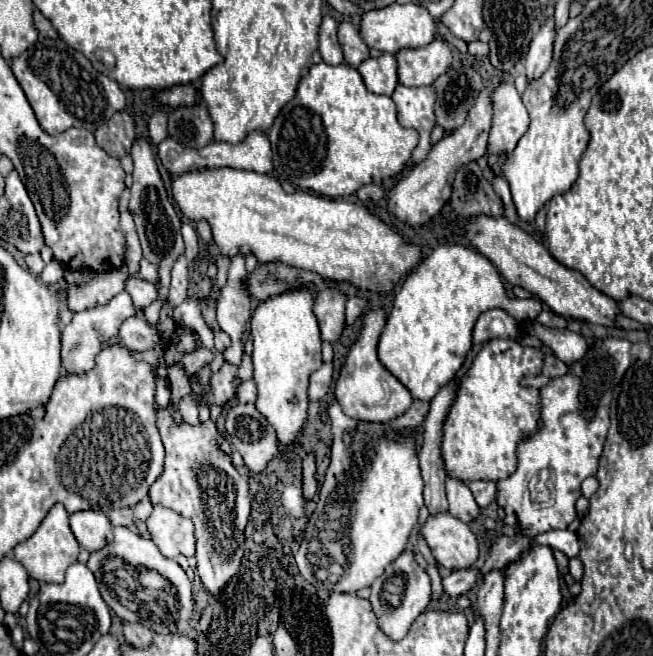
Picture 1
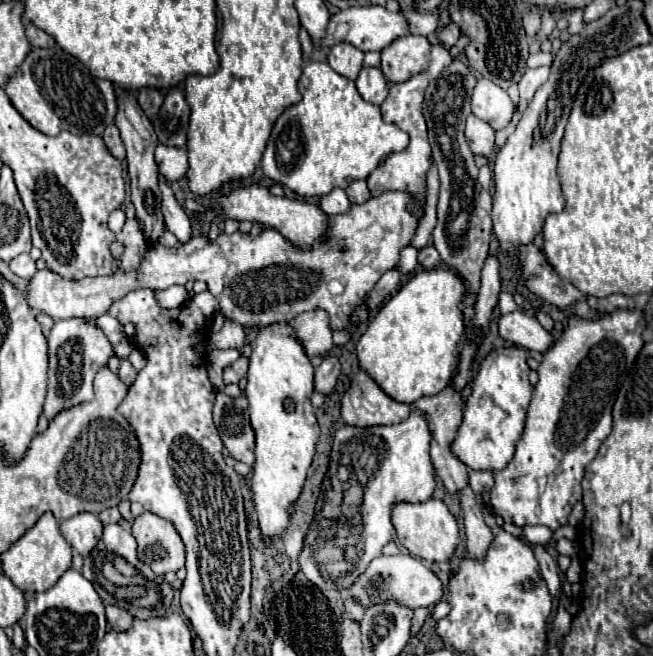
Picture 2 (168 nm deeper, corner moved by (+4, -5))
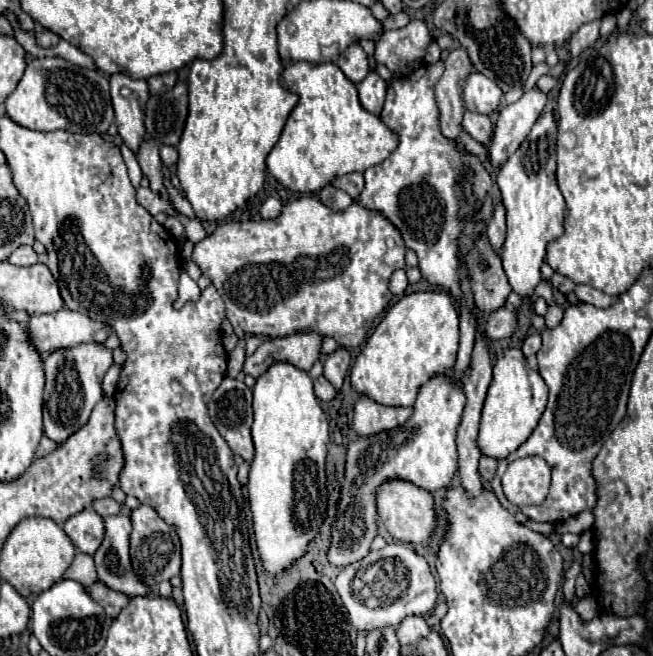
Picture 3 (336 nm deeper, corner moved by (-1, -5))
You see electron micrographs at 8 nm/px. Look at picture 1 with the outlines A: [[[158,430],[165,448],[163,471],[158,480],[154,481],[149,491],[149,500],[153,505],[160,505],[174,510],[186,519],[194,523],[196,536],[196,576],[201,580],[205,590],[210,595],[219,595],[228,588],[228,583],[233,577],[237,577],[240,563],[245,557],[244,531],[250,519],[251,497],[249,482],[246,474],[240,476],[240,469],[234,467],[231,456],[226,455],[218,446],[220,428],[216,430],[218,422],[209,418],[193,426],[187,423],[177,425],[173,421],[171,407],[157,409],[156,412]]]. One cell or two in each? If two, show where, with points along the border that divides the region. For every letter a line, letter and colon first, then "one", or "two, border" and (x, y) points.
A: one

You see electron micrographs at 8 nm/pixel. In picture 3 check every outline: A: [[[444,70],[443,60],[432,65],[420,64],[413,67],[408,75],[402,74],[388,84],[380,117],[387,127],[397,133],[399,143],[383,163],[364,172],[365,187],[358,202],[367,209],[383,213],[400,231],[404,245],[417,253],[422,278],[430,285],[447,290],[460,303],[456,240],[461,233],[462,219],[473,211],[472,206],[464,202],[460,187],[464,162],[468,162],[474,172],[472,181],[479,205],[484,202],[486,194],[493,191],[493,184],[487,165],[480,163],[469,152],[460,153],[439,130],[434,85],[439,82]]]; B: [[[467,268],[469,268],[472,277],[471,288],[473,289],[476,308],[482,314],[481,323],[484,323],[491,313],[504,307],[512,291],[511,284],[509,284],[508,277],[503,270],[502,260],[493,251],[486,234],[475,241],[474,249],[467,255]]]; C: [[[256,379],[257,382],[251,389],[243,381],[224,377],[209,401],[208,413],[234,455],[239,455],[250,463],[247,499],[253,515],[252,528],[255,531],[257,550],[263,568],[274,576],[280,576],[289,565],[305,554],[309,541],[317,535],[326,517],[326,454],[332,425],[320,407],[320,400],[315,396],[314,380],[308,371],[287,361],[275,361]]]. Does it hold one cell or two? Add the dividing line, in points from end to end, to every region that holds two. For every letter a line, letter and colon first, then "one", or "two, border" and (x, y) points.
A: one
B: one
C: two, border (252, 389), (250, 434), (254, 454), (250, 463)

